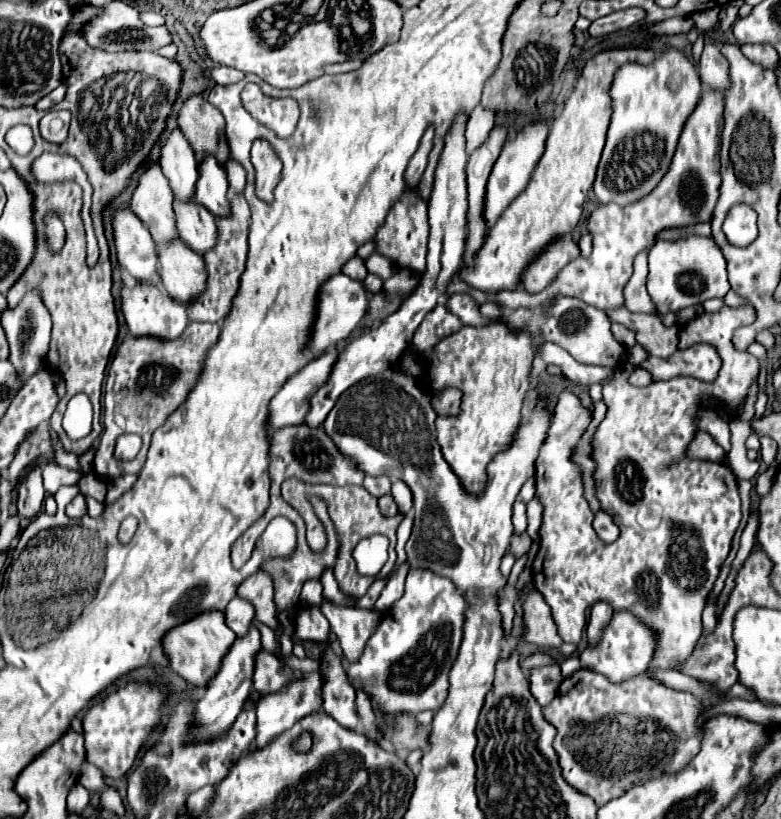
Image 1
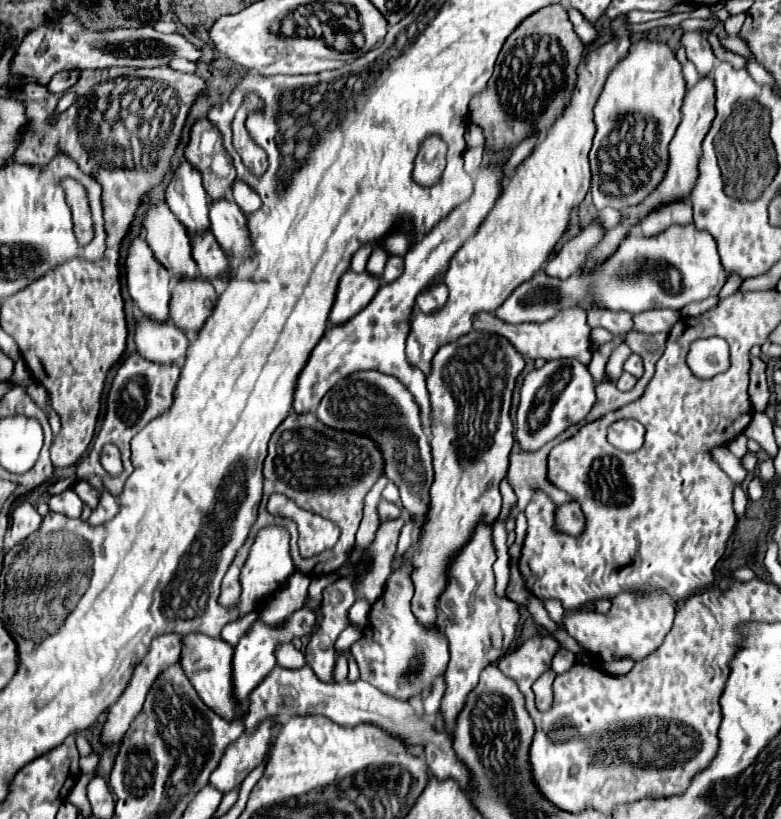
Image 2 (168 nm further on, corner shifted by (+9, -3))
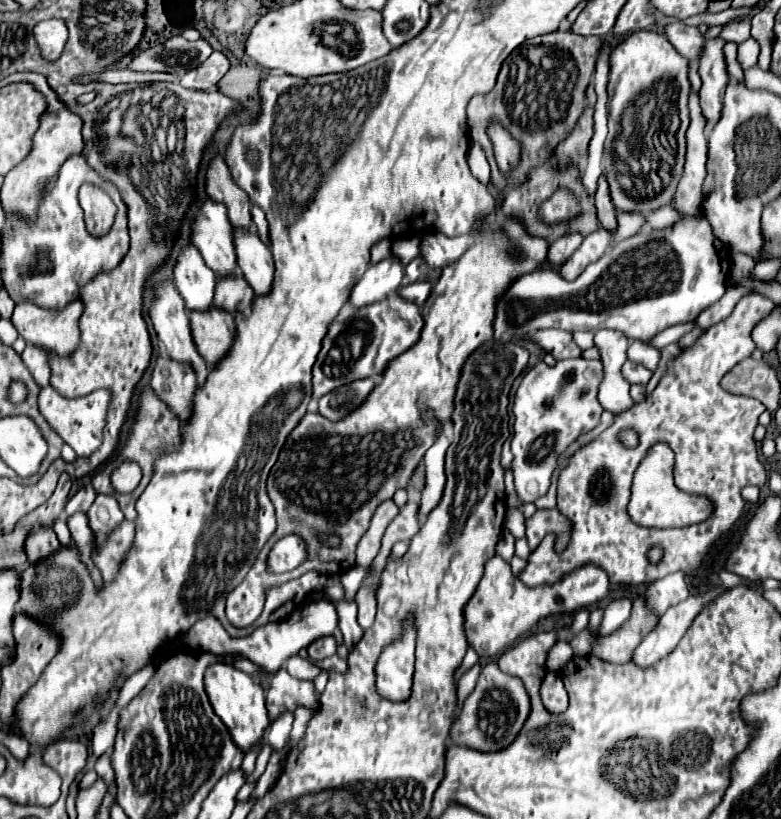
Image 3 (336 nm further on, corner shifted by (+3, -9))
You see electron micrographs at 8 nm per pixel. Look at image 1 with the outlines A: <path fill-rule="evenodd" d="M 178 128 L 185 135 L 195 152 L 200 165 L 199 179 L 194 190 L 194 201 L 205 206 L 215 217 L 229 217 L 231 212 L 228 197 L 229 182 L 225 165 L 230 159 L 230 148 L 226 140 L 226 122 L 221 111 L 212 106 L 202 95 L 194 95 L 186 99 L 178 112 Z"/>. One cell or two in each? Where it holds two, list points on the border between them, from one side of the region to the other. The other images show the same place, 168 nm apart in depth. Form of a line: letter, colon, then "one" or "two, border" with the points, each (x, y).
A: two, border (199, 162), (206, 156), (213, 155), (224, 166)

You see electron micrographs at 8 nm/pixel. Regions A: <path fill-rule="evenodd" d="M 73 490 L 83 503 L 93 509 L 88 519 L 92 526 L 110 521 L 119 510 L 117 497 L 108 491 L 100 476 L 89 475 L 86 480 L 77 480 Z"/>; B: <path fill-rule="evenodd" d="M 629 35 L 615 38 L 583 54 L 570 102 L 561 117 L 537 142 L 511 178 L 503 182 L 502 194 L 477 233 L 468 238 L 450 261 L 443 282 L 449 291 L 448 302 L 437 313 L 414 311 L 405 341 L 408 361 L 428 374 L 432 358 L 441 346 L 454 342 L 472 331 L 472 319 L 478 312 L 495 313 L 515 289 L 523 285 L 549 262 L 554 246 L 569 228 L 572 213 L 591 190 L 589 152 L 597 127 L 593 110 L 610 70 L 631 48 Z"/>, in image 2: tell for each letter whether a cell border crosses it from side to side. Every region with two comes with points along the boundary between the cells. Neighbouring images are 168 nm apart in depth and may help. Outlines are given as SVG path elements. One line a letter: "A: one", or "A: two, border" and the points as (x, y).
A: two, border (84, 480), (98, 494), (96, 506), (92, 508)
B: one

